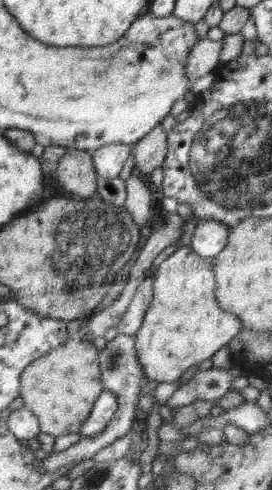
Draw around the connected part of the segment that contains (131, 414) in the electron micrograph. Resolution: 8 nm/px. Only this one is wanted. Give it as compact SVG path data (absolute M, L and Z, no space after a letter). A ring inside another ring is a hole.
M117 334L99 352L100 379L104 384L104 390L110 391L118 399L118 408L110 423L99 434L92 437L82 437L77 444L70 446L67 450L48 454L44 460L39 461L43 471L55 471L70 463L78 464L82 459L91 457L102 448L114 444L114 442L132 432L132 424L136 417L135 410L142 396L140 390L145 387L147 382L146 378L144 378L144 370L142 370L142 366L140 366L140 362L136 358L135 340L135 335Z

